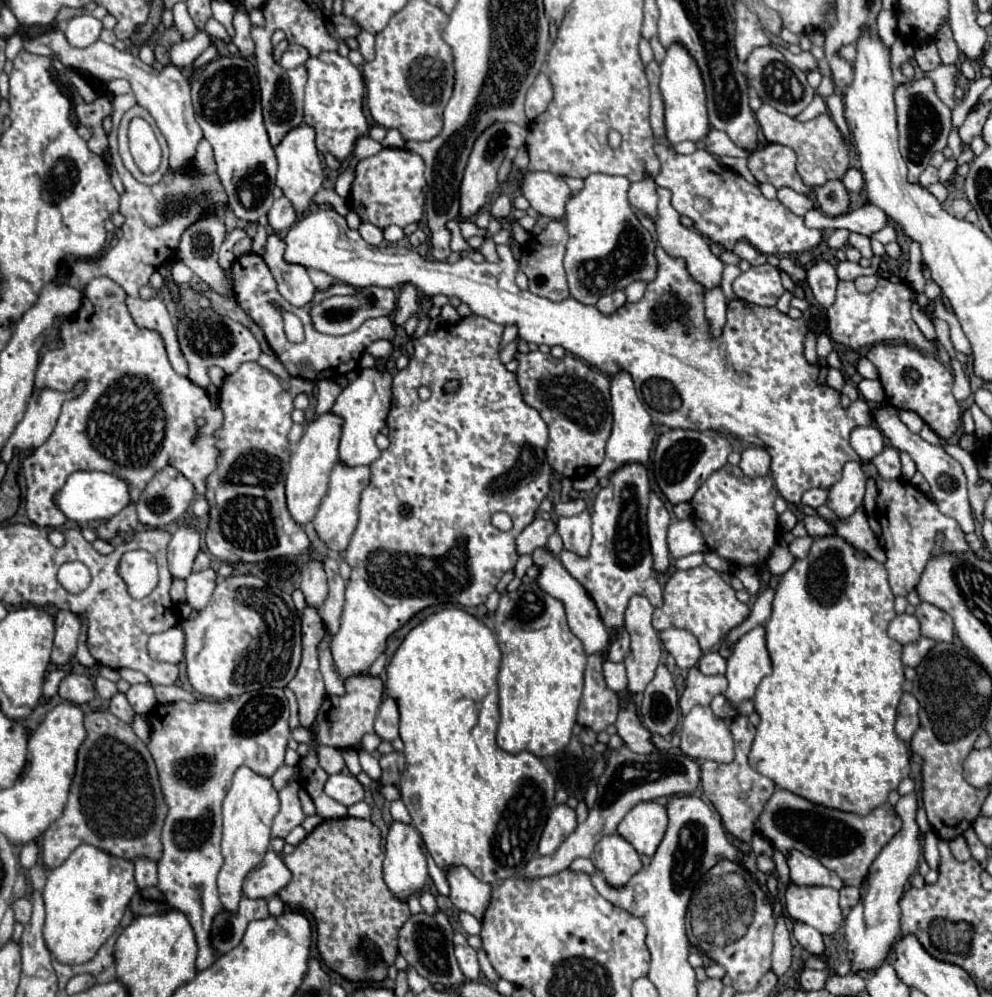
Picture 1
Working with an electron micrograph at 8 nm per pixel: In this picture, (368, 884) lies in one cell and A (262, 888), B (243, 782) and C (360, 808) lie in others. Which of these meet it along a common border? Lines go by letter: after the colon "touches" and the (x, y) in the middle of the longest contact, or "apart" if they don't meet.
A: touches (288, 870)
B: apart
C: touches (358, 818)

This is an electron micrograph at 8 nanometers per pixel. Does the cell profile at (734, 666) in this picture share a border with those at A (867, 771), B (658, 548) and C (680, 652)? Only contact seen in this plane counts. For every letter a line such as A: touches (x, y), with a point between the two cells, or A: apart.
A: touches (770, 661)
B: apart
C: apart

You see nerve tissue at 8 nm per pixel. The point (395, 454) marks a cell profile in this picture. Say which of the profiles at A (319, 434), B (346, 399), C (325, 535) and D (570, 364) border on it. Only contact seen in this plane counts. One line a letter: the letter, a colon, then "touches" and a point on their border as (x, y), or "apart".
A: apart
B: touches (391, 397)
C: touches (354, 529)
D: touches (540, 418)

